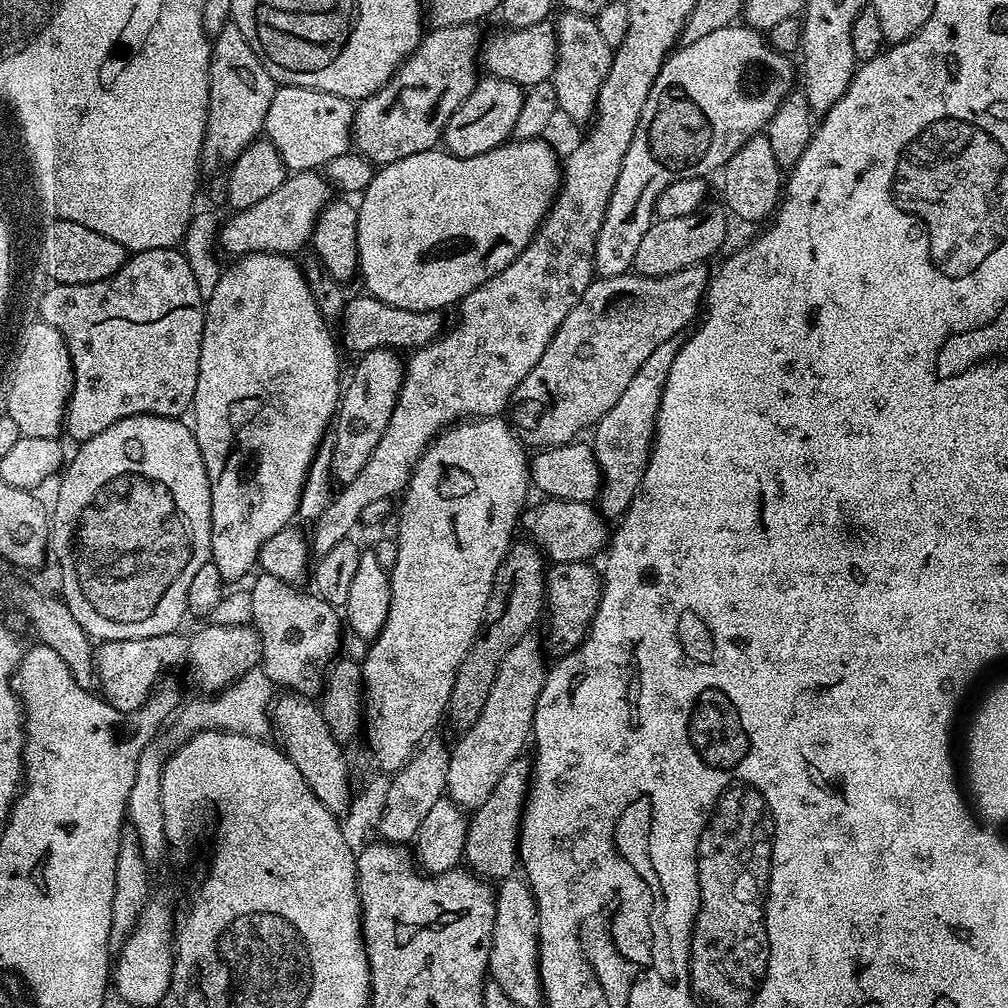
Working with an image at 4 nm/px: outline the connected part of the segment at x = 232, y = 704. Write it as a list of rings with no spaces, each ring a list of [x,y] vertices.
[[[260,666],[251,668],[230,687],[211,696],[197,696],[183,701],[167,723],[166,733],[159,735],[150,746],[150,760],[166,760],[167,756],[182,747],[199,732],[225,731],[242,733],[255,740],[267,739],[272,732],[270,711],[276,696],[276,686]]]

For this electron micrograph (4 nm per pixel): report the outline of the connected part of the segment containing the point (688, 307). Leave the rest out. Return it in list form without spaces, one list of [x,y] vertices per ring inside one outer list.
[[[703,263],[693,264],[690,268],[665,276],[625,274],[593,279],[570,314],[562,318],[562,326],[558,326],[552,341],[546,350],[542,350],[534,370],[518,382],[508,402],[506,416],[516,439],[529,449],[543,450],[553,445],[570,444],[580,436],[578,434],[583,428],[595,426],[610,406],[622,398],[622,390],[630,386],[630,378],[638,374],[642,362],[646,362],[646,358],[650,358],[650,354],[654,354],[654,350],[667,340],[676,340],[679,332],[697,319],[710,279],[709,269],[704,267]]]

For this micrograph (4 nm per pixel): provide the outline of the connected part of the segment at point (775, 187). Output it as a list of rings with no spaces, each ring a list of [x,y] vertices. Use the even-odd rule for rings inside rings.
[[[767,135],[752,136],[731,156],[720,175],[725,200],[723,203],[734,218],[736,216],[746,222],[758,222],[764,218],[766,220],[779,205],[782,194],[782,169],[774,160]]]

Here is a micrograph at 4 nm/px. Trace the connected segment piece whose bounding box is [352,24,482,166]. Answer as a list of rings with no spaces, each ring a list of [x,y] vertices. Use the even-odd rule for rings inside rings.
[[[459,24],[449,28],[433,27],[423,33],[420,45],[404,59],[400,69],[374,94],[355,105],[352,118],[352,144],[355,151],[371,160],[373,165],[383,166],[398,162],[398,158],[410,158],[410,154],[425,152],[441,143],[450,114],[470,98],[478,79],[478,57],[482,52],[482,35],[476,24]]]

